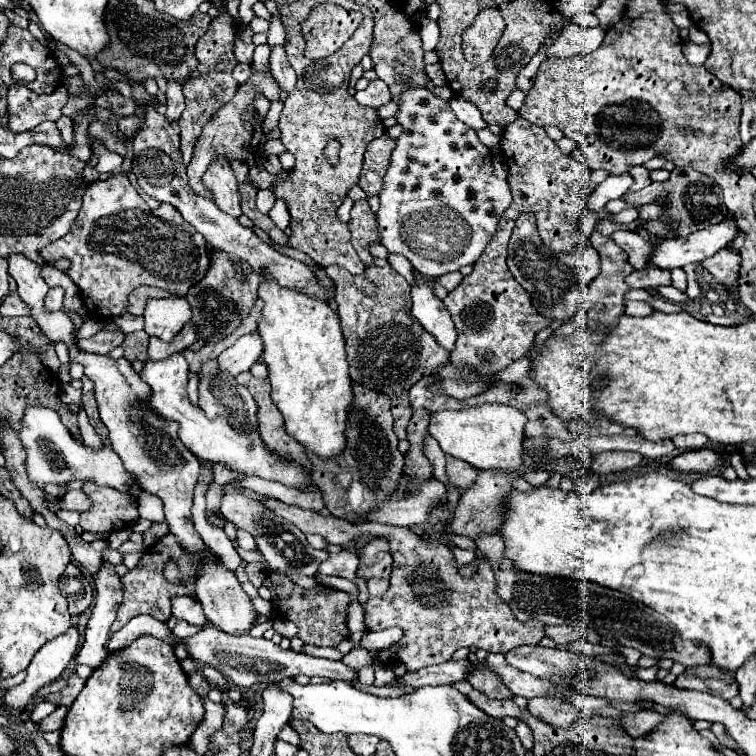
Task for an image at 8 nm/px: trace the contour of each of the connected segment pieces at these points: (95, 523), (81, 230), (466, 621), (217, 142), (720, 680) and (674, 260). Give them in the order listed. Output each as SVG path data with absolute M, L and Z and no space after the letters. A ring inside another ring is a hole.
M85 482L83 490L93 500L93 508L81 514L79 524L83 530L93 534L117 532L139 518L129 494L111 490L111 486L95 486L95 482Z
M125 174L87 184L73 232L47 244L39 254L49 266L61 258L71 262L67 276L81 290L87 312L95 316L99 310L103 320L123 316L127 312L127 296L143 284L185 296L205 276L209 264L205 238L187 226L175 208L167 204L149 208Z
M265 498L265 506L283 516L287 522L293 522L303 534L321 534L329 544L346 547L361 534L371 534L371 540L379 536L389 538L389 550L393 554L389 590L383 596L367 600L365 626L369 631L380 631L391 626L403 630L403 638L393 644L395 652L389 660L405 664L407 672L447 662L459 648L483 648L487 652L505 654L523 644L539 644L545 636L539 620L519 622L511 614L511 608L495 594L495 574L487 558L475 558L471 562L475 572L471 578L465 578L459 574L461 568L457 566L449 546L433 544L429 538L417 536L411 528L383 526L377 522L355 526L343 518L331 514L321 516L315 510L291 506L275 498Z
M257 70L251 74L251 78L239 86L239 90L235 92L235 98L231 102L227 102L227 106L223 106L223 110L215 112L215 118L211 118L211 122L207 122L207 126L203 126L203 132L199 136L199 142L195 146L193 158L187 166L187 176L189 176L189 184L191 188L203 196L207 196L207 190L201 184L201 176L205 174L207 166L215 160L215 158L225 158L225 160L237 160L237 158L247 158L251 152L251 118L253 118L253 98L255 94L261 92L265 94L269 100L279 100L279 84L275 82L275 78L271 76L269 70Z
M713 664L687 668L683 674L677 676L675 686L677 688L687 688L687 690L717 694L723 700L731 700L733 696L739 694L739 686L737 686L735 678L733 678L733 674L727 676L723 670L715 668ZM735 686L737 686L737 690L735 690Z
M733 214L723 222L709 226L705 230L697 230L689 236L671 236L655 246L651 254L651 264L657 268L677 268L687 266L691 262L703 262L705 258L715 256L721 248L725 248L737 234L739 226Z

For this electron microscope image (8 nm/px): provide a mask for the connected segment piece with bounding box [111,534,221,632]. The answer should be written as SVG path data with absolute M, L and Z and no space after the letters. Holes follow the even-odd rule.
M167 534L167 536L163 536L157 544L149 546L149 548L145 550L143 558L139 560L137 568L129 570L129 572L121 578L123 590L125 590L125 592L123 592L123 594L125 594L125 600L123 600L119 612L117 612L117 618L115 618L113 626L111 626L111 632L121 630L121 628L123 628L133 616L137 616L137 614L151 614L151 616L155 616L159 622L167 622L169 616L171 616L171 598L181 596L181 594L185 594L185 596L195 594L195 582L197 582L197 576L199 576L199 570L201 570L199 566L201 566L203 562L207 562L207 560L213 560L213 562L219 562L219 564L221 564L221 560L219 560L209 548L207 548L207 554L203 554L203 556L189 554L187 550L183 550L183 546L177 544L177 540L173 538L173 534ZM171 558L175 558L175 564L179 566L179 572L183 574L183 582L181 582L181 584L169 584L167 578L163 578L163 566L167 566L167 562L169 562Z

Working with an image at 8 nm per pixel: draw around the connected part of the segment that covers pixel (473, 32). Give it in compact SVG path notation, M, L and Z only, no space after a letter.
M495 8L481 10L473 24L463 34L463 50L467 52L467 60L473 64L483 64L493 54L501 32L503 32L503 16Z

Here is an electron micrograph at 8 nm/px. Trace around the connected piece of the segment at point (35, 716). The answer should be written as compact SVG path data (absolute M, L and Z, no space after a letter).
M39 702L39 704L31 710L31 716L29 716L29 718L31 718L33 722L41 722L41 720L43 720L43 718L47 718L47 716L49 716L55 708L57 708L55 704L49 704L49 702Z

